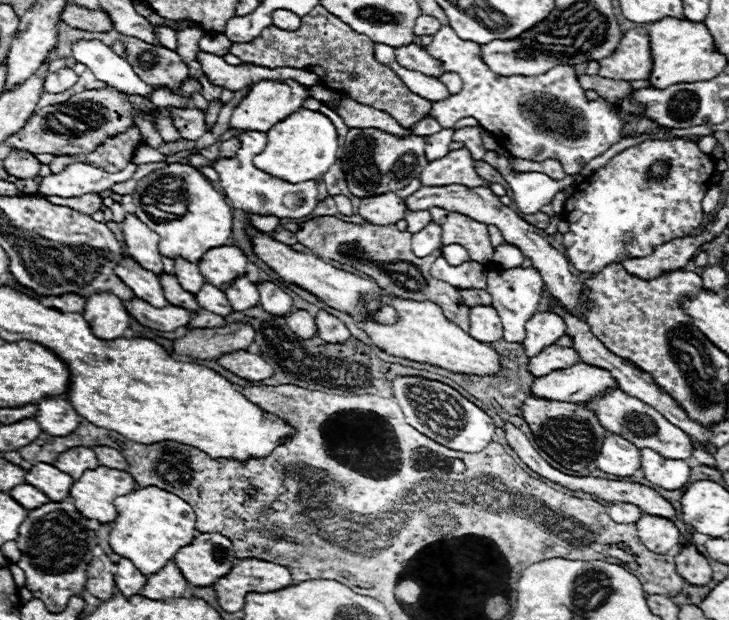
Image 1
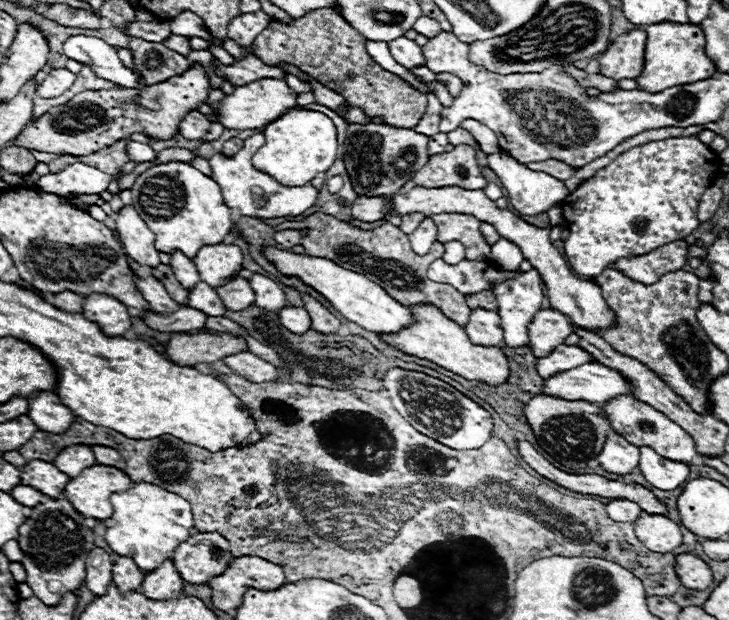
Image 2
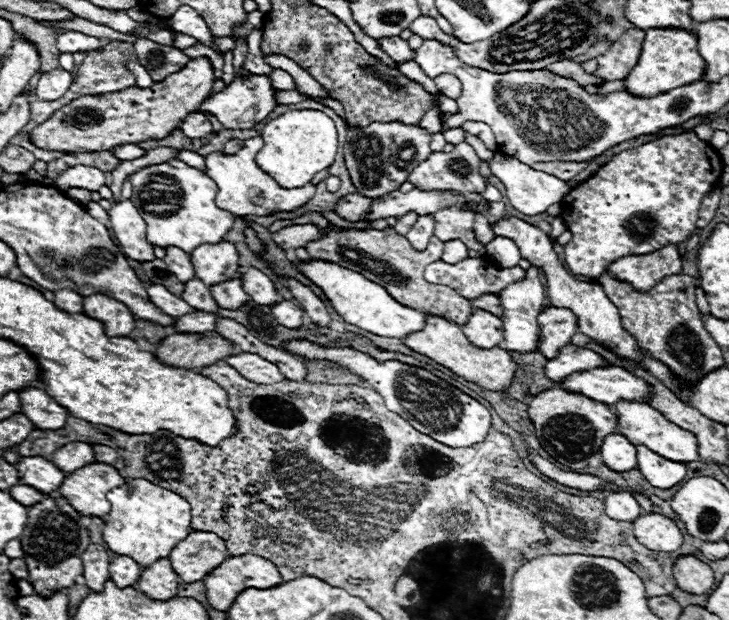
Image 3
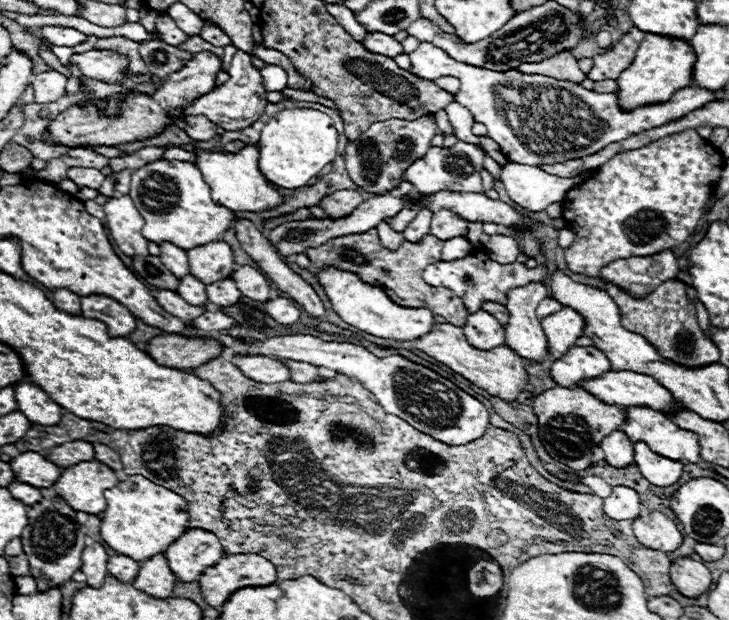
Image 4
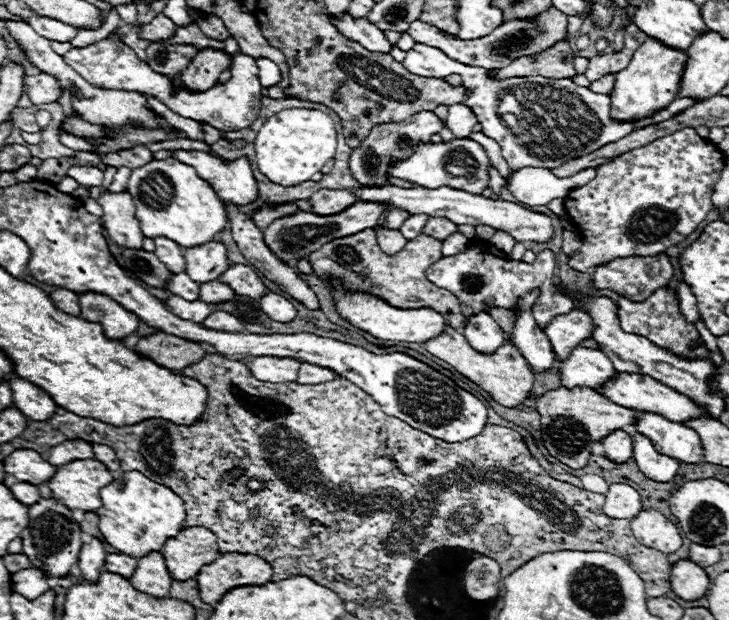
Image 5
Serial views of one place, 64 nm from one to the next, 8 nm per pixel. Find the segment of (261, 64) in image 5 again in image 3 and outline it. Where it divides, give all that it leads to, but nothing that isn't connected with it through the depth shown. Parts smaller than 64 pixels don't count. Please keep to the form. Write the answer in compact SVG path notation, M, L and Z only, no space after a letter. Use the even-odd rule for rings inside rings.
M272 68L272 72L268 74L270 82L272 82L272 88L276 90L294 90L294 80L288 72L280 70L280 68Z

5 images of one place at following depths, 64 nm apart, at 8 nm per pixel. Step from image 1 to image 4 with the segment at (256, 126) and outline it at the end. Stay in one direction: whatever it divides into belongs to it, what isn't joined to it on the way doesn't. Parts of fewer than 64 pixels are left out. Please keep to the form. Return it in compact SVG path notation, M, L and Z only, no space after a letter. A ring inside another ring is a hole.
M238 50L230 62L230 80L222 86L216 86L208 94L196 98L190 106L184 108L184 116L200 114L200 116L210 118L210 122L214 122L222 130L242 130L242 128L252 126L262 116L262 112L266 108L264 94L266 94L266 90L262 86L260 72L252 66L252 60L248 54Z

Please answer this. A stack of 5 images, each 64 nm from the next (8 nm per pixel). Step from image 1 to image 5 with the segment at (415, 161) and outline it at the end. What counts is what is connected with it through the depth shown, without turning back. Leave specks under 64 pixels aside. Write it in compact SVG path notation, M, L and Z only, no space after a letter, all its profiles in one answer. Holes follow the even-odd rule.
M434 112L414 114L412 118L408 118L404 122L398 122L398 124L378 124L378 126L374 126L370 136L362 142L362 146L352 150L350 164L348 164L352 176L362 186L382 186L382 184L388 184L386 172L388 172L388 166L390 166L390 158L400 158L400 160L408 158L412 154L412 148L416 146L418 140L428 142L430 136L440 132L444 126L446 124Z

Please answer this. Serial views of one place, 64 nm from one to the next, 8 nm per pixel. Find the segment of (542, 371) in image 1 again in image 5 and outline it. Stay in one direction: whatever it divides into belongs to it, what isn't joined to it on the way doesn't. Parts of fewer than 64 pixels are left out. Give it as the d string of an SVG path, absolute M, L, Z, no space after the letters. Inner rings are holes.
M578 346L558 366L562 386L566 388L600 388L618 374L610 358L602 350Z

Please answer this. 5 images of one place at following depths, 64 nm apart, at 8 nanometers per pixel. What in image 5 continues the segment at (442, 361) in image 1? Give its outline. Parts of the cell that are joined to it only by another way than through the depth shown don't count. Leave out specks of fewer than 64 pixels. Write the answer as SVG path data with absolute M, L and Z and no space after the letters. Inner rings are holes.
M448 328L444 334L428 340L426 350L430 354L434 354L436 358L448 362L450 366L454 366L460 374L464 374L466 378L470 378L472 382L476 382L482 390L486 390L498 404L508 406L508 408L516 408L520 404L524 404L524 400L528 398L532 384L534 384L534 372L528 366L528 362L524 360L524 356L520 354L520 350L516 350L516 346L512 344L504 344L500 346L492 356L490 354L482 354L476 352L468 340L464 338L464 334L456 328Z

